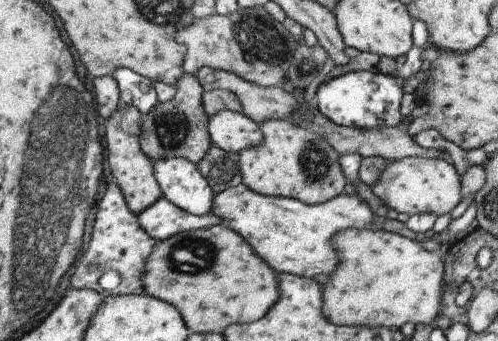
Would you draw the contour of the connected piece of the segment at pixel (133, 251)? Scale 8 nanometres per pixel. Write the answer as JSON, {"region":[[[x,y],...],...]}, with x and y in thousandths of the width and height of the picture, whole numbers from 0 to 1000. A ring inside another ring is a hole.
{"region":[[[223,525],[197,601],[185,704],[177,736],[169,742],[155,780],[153,806],[141,839],[163,850],[193,850],[213,874],[289,859],[289,801],[295,798],[297,765],[305,760],[319,707],[289,672],[279,628],[257,601],[255,569],[231,528]],[[217,795],[233,795],[245,812],[245,824],[231,848],[217,850],[205,842],[205,812]]]}

